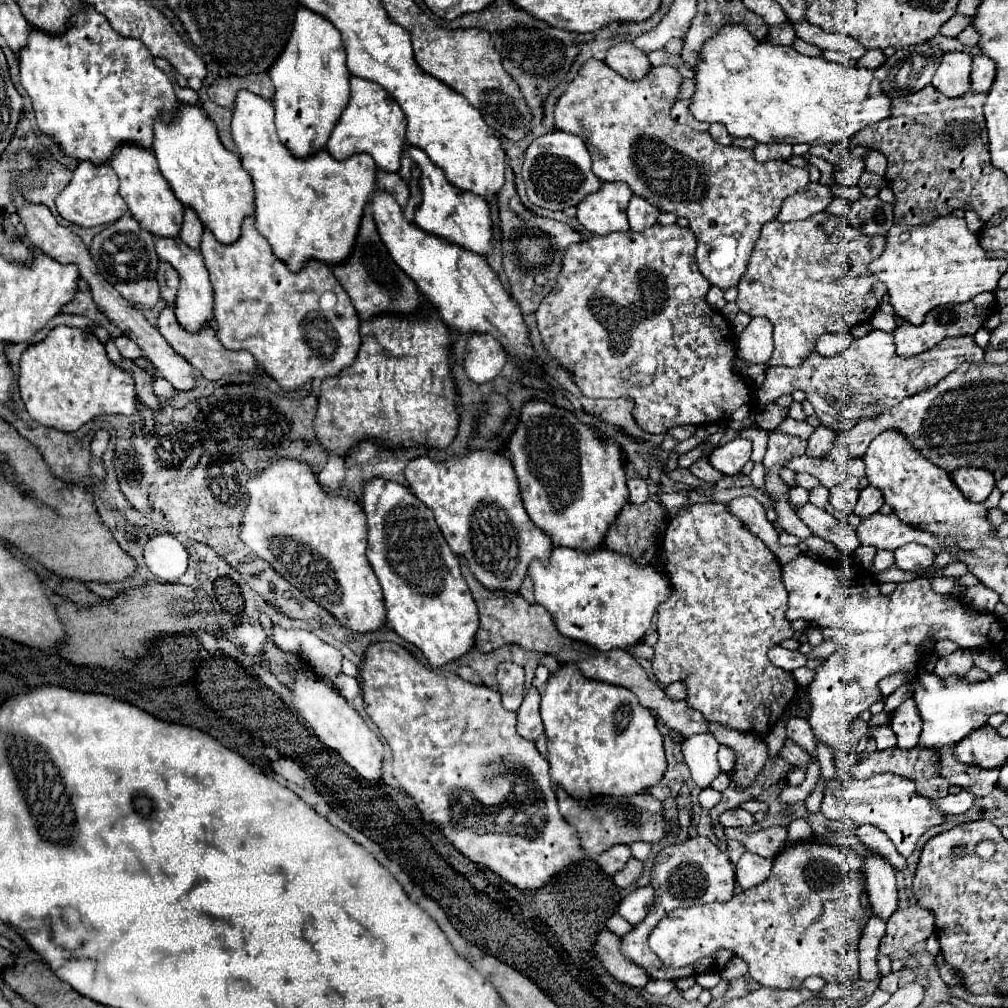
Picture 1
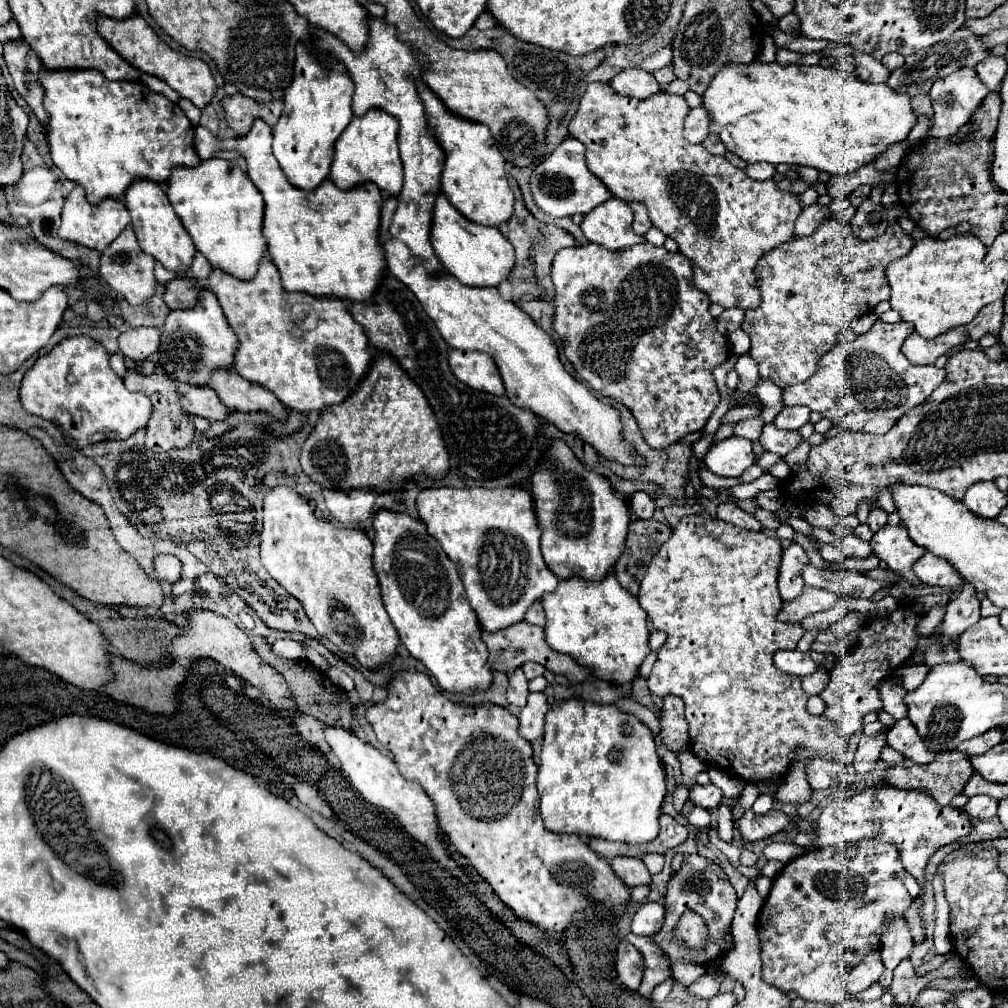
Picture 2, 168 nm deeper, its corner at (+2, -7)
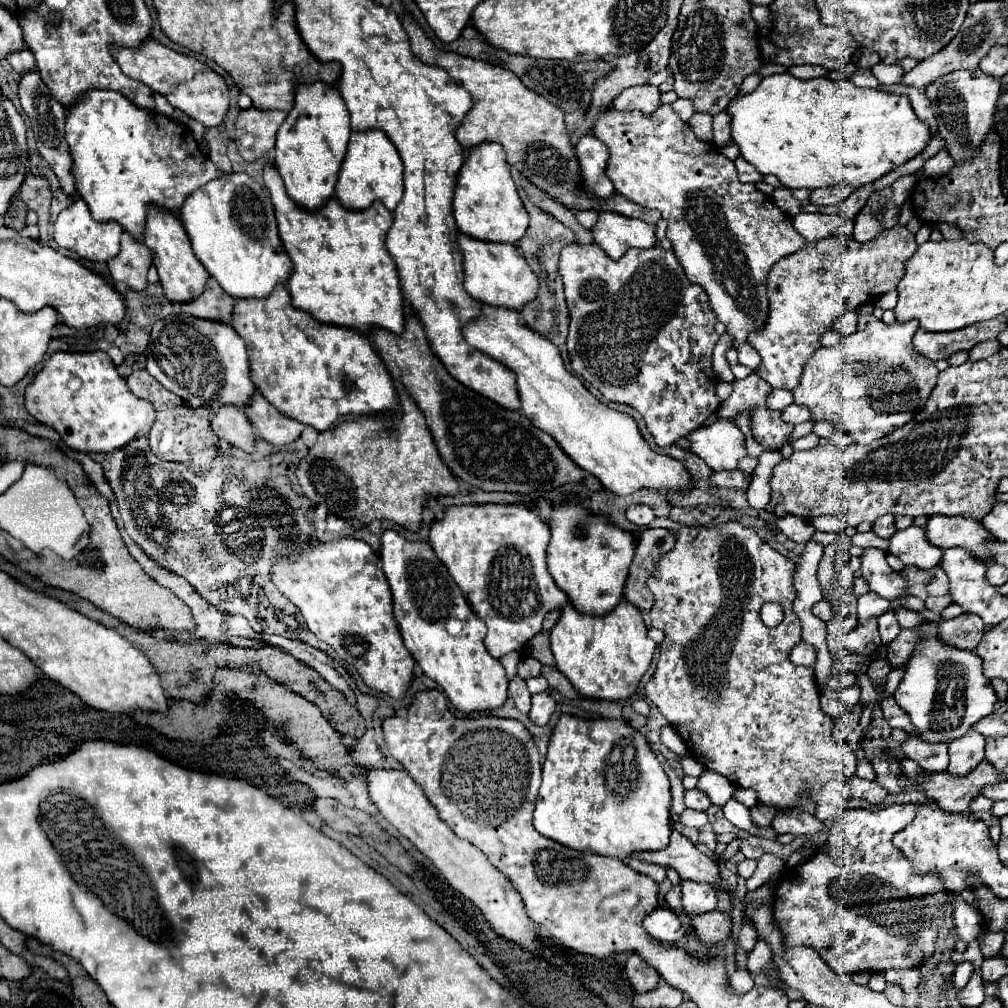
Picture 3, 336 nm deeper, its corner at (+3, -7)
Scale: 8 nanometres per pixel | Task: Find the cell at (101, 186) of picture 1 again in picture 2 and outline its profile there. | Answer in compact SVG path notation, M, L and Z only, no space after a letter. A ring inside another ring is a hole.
M80 185L74 187L74 191L66 197L64 201L64 209L62 209L62 225L60 225L60 239L64 241L72 241L96 251L104 251L120 233L124 227L130 225L130 215L124 207L122 201L116 199L104 199L100 205L90 205L86 201L86 195L82 191Z

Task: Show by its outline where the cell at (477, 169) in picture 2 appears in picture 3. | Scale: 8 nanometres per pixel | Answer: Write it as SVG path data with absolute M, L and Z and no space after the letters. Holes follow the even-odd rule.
M479 143L467 149L467 157L457 175L455 195L453 195L453 215L461 233L481 241L505 241L515 243L525 233L529 225L527 211L519 199L517 187L511 179L509 165L505 161L505 151L499 143Z

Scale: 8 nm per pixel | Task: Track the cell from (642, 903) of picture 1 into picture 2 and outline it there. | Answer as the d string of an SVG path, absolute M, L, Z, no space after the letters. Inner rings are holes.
M652 901L644 903L632 919L632 933L644 935L644 937L654 937L662 929L664 913L666 911L660 903L652 903Z

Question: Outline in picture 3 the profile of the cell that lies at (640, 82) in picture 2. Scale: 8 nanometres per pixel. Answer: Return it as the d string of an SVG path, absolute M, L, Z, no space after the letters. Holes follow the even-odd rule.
M633 85L633 87L627 87L623 89L615 101L613 101L613 107L617 109L639 109L639 111L645 111L647 115L653 113L657 107L659 107L659 97L661 97L661 91L655 87L655 85Z

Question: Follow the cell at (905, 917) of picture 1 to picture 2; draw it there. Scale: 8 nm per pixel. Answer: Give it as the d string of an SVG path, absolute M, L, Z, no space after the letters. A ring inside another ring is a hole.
M902 961L902 965L898 965L894 969L894 979L890 985L890 993L894 995L894 1003L896 1005L908 1005L916 999L916 995L928 985L928 979L918 977L914 973L914 967L910 961Z

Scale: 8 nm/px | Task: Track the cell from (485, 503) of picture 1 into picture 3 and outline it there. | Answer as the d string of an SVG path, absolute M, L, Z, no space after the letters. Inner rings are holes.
M485 503L485 505L451 505L445 507L443 519L431 523L429 541L437 557L445 563L447 571L461 587L473 611L485 621L487 651L499 659L509 651L525 649L527 641L541 631L541 623L547 611L559 609L561 601L567 601L567 595L555 585L553 577L547 571L545 555L547 543L551 539L549 527L541 521L527 505L523 503Z

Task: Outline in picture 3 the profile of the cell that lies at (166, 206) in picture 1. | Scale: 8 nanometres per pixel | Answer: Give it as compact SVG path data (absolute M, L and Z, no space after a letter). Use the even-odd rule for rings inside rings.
M159 205L147 207L147 221L145 221L143 241L151 249L153 263L159 271L159 279L161 279L161 285L163 285L163 291L165 291L167 299L183 303L183 301L189 301L189 299L197 297L203 291L205 279L209 277L209 273L201 265L201 261L193 255L189 237L185 233L179 217L173 211L167 211L165 207L159 207Z

